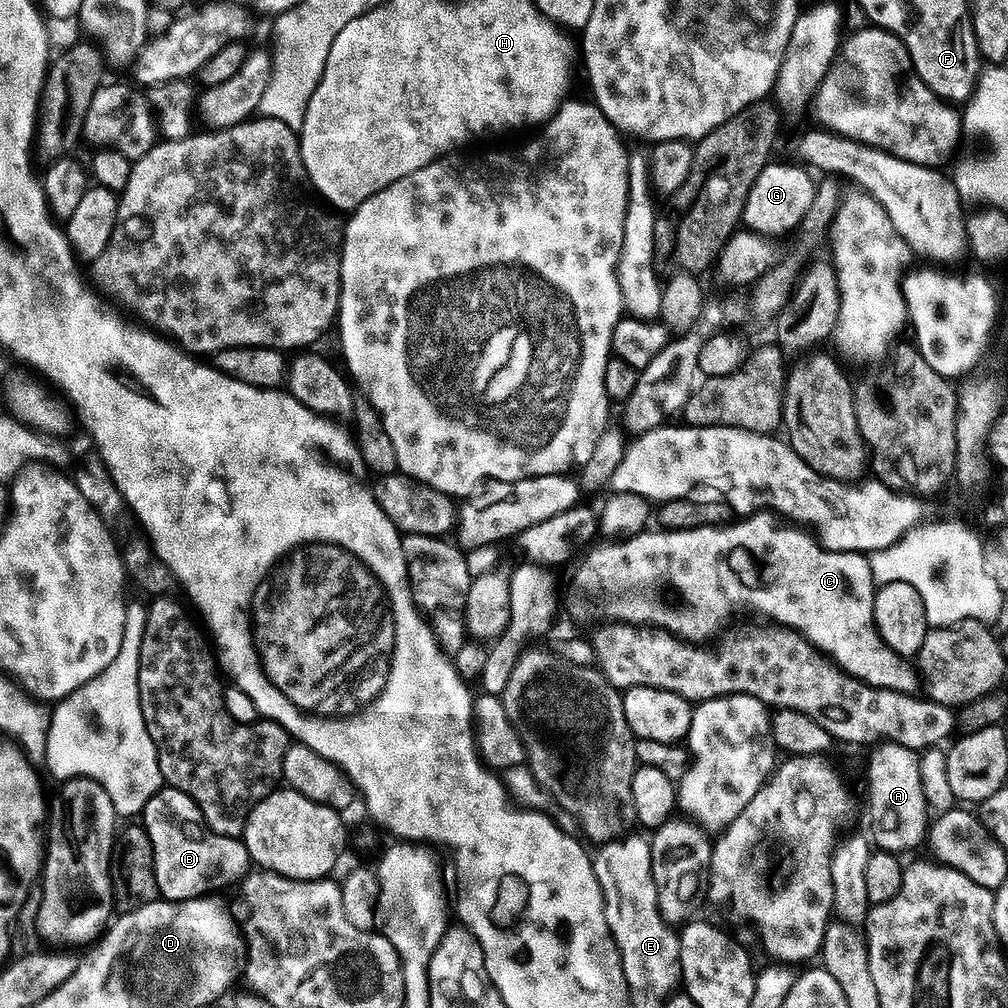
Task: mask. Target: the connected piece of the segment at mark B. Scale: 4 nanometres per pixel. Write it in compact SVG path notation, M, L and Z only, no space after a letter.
M165 786L156 792L154 798L150 798L150 802L146 802L142 813L142 823L154 846L154 874L158 878L158 890L163 899L199 900L209 894L216 894L214 892L219 888L228 888L231 884L239 885L250 872L248 851L243 839L213 832L204 823L194 798L190 798L182 790Z

